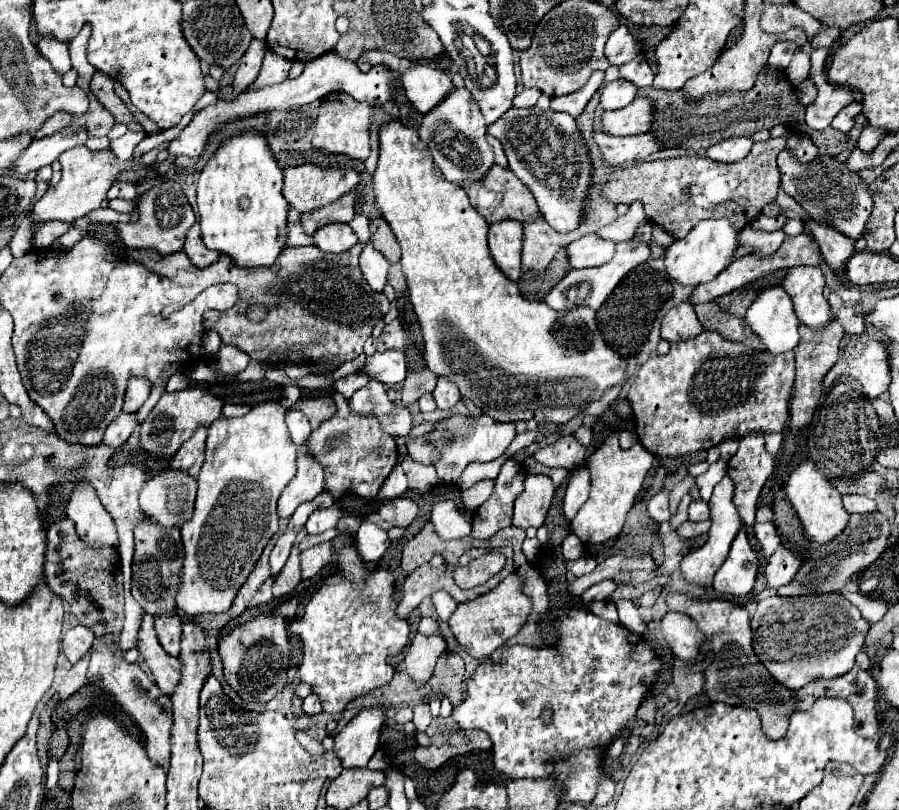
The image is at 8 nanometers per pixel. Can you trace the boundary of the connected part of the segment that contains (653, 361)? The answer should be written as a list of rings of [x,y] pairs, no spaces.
[[[700,333],[700,337],[672,345],[666,357],[654,355],[640,367],[638,377],[628,389],[628,401],[634,407],[640,443],[648,447],[650,453],[660,457],[680,457],[716,447],[726,439],[746,437],[748,433],[784,430],[795,381],[794,351],[772,357],[770,353],[754,353],[744,345],[730,343],[732,341],[716,337],[716,333]]]

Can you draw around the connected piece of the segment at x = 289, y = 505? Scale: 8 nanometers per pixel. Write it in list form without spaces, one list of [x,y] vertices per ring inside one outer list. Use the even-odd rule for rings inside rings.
[[[298,445],[298,471],[294,479],[286,485],[284,493],[278,501],[278,517],[290,517],[294,509],[304,503],[312,501],[316,495],[322,493],[324,483],[324,469],[318,461],[306,453],[306,445]]]

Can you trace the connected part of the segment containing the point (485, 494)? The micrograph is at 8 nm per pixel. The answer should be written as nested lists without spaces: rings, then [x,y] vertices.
[[[478,481],[476,485],[472,485],[470,489],[462,491],[462,501],[464,501],[464,507],[468,511],[476,511],[492,493],[494,489],[494,481]]]

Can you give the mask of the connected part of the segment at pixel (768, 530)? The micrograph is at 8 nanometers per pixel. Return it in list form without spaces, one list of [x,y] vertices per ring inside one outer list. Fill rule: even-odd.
[[[756,523],[754,525],[754,537],[758,541],[758,545],[762,547],[762,553],[766,559],[770,559],[774,555],[774,551],[778,549],[780,541],[780,533],[776,529],[774,523]]]

